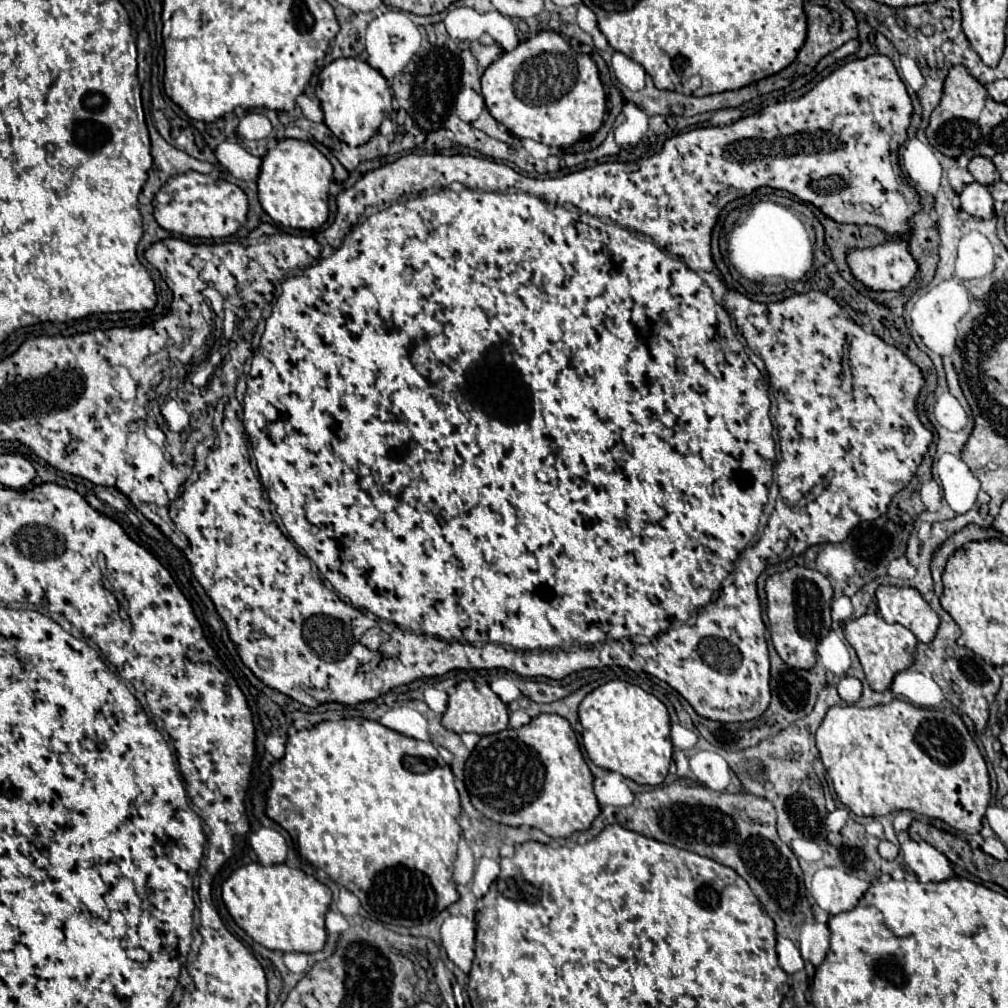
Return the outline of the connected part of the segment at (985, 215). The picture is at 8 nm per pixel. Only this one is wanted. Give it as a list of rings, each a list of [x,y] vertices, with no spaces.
[[[971,183],[967,185],[961,193],[961,209],[967,211],[973,217],[981,217],[981,219],[991,219],[995,215],[993,211],[993,197],[989,195],[989,189],[981,183]]]

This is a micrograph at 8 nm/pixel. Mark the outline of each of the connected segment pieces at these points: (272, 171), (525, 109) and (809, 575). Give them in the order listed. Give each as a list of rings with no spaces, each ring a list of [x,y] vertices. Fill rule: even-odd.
[[[281,139],[263,157],[259,173],[259,201],[271,219],[285,227],[295,229],[319,229],[329,215],[329,183],[333,179],[333,167],[329,159],[309,141]]]
[[[541,31],[537,37],[521,41],[513,51],[501,53],[483,73],[481,85],[485,105],[497,123],[505,125],[507,131],[517,137],[529,137],[557,149],[569,149],[577,139],[591,137],[603,125],[607,113],[607,95],[595,61],[589,55],[579,53],[571,41],[557,31]]]
[[[793,567],[767,579],[767,617],[771,623],[771,641],[779,657],[793,669],[815,667],[815,647],[831,631],[833,589],[829,579],[807,567]]]

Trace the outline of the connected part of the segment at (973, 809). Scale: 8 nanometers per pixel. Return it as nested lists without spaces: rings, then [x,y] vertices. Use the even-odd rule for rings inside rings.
[[[899,699],[867,709],[837,705],[827,711],[817,729],[817,749],[839,801],[859,817],[881,817],[893,811],[911,809],[941,819],[963,833],[979,833],[983,827],[981,821],[991,799],[987,765],[965,723],[953,711],[923,709]]]

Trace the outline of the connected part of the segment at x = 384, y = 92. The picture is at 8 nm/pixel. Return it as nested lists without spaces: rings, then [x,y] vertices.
[[[341,57],[331,61],[321,73],[319,73],[319,87],[315,89],[315,97],[321,101],[321,107],[325,111],[327,127],[333,131],[337,139],[351,147],[359,147],[367,143],[383,123],[383,119],[389,117],[391,111],[391,89],[387,79],[369,67],[367,61],[357,57]]]

